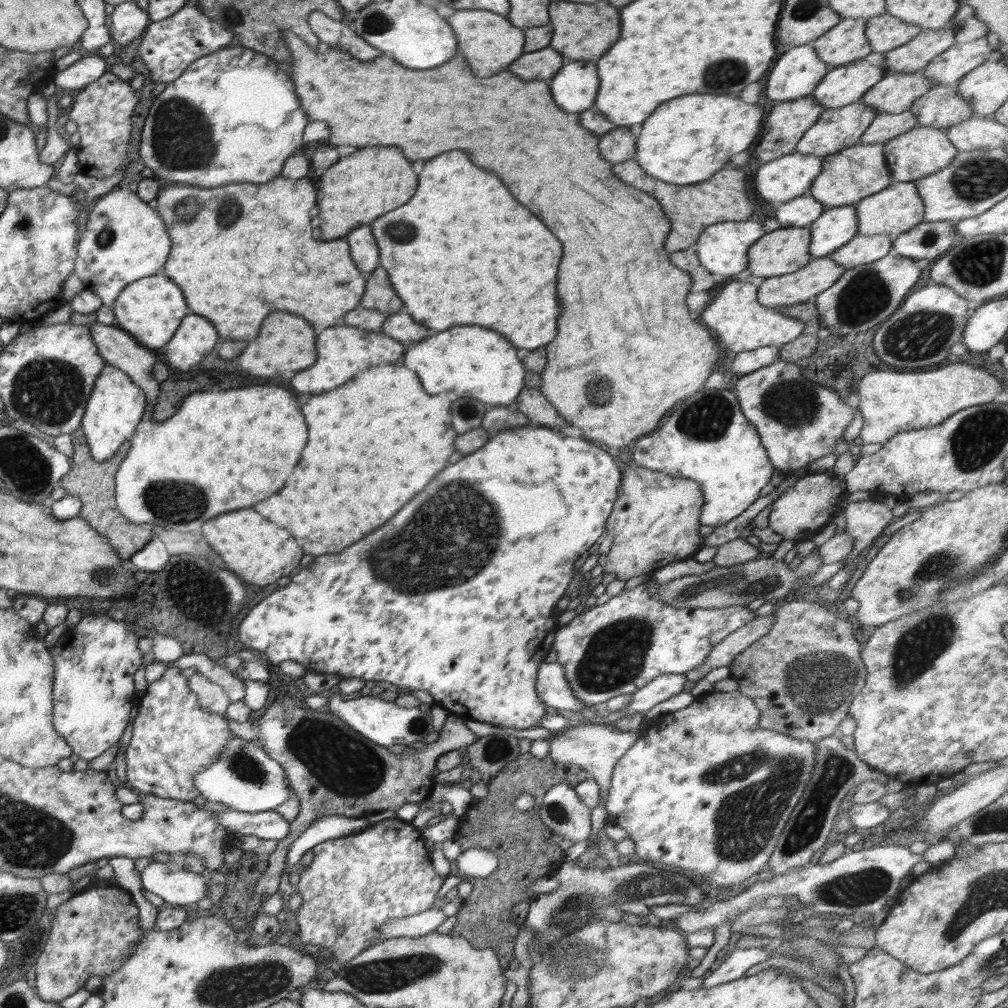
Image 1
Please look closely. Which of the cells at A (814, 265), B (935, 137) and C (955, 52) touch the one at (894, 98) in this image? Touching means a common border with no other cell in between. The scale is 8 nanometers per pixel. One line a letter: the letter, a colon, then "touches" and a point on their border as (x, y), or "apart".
A: apart
B: apart
C: touches (928, 77)

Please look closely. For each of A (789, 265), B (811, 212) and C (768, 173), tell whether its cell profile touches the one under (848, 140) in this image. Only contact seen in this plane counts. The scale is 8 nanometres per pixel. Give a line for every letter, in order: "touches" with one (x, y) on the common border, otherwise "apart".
A: apart
B: apart
C: touches (808, 153)

